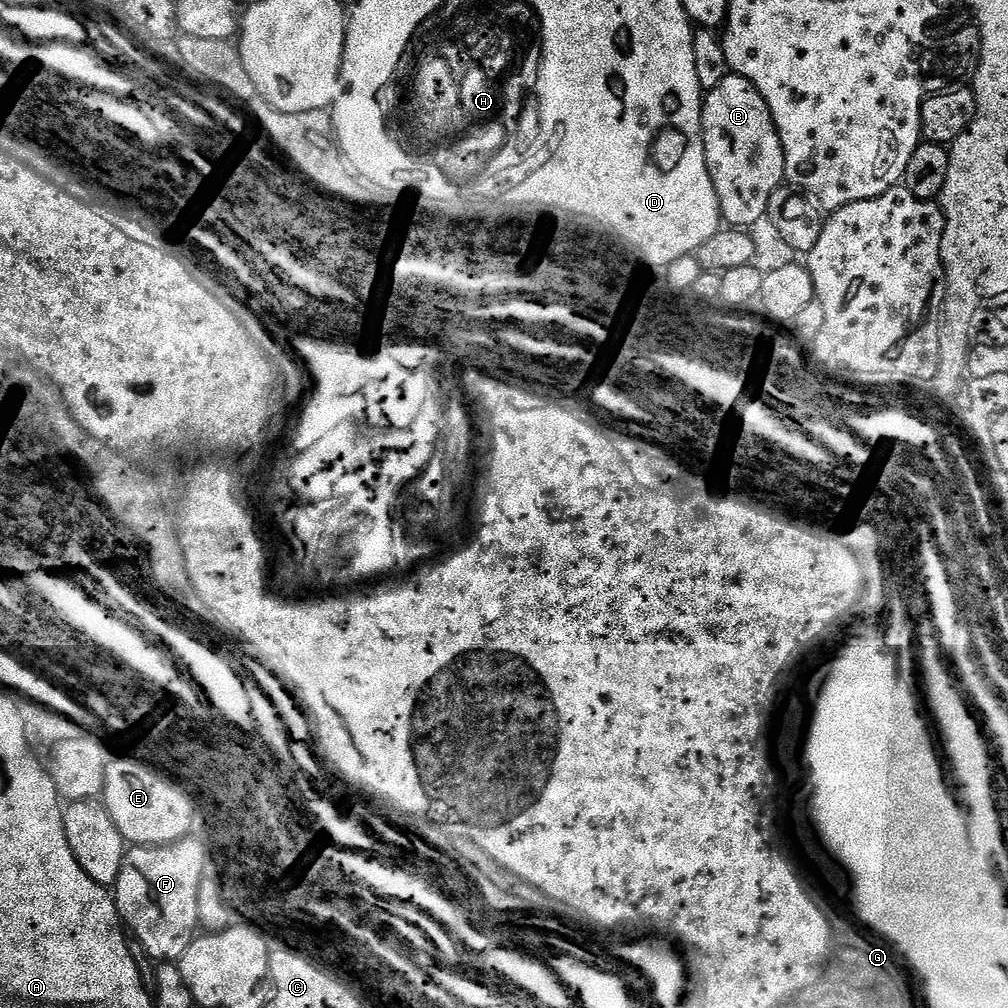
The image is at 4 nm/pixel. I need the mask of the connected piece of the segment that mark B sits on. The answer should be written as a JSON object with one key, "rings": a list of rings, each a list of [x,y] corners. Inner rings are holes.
{"rings":[[[729,74],[722,78],[722,82],[718,82],[718,86],[707,89],[703,97],[700,133],[704,135],[706,166],[710,170],[710,178],[718,194],[718,206],[723,223],[733,228],[751,229],[751,224],[763,221],[767,217],[774,190],[778,190],[785,183],[782,138],[770,114],[770,106],[746,77]]]}

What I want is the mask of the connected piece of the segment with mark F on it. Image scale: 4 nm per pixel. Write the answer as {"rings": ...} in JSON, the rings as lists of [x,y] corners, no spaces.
{"rings":[[[185,838],[174,844],[132,846],[124,853],[122,874],[114,886],[116,908],[131,935],[156,959],[176,962],[192,945],[200,928],[198,890],[206,878],[208,852],[200,840]]]}

